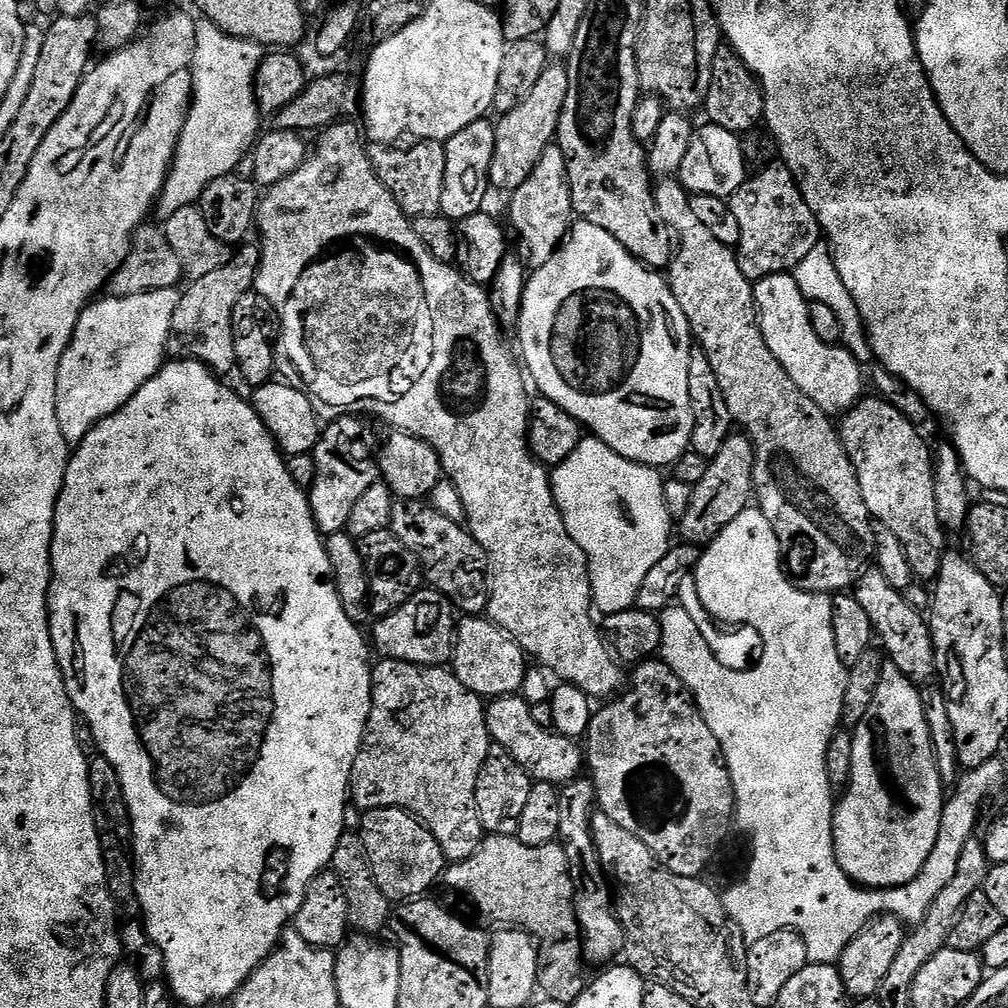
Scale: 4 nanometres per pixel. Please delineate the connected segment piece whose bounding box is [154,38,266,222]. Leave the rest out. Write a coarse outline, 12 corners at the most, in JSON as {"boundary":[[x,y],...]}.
{"boundary":[[254,39],[214,41],[154,216],[193,207],[257,142]]}

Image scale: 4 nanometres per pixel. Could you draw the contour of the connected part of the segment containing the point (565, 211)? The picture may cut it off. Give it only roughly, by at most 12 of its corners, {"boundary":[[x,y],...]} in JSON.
{"boundary":[[546,148],[510,200],[512,222],[541,268],[574,216],[568,159]]}

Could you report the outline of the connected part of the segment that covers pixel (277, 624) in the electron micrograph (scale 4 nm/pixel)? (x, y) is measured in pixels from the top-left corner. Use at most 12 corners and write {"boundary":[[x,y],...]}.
{"boundary":[[247,399],[75,445],[50,604],[177,1001],[344,835],[370,644]]}

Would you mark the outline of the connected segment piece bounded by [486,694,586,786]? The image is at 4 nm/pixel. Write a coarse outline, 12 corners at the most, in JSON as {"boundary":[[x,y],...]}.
{"boundary":[[523,695],[487,705],[488,734],[529,776],[563,786],[586,752]]}

